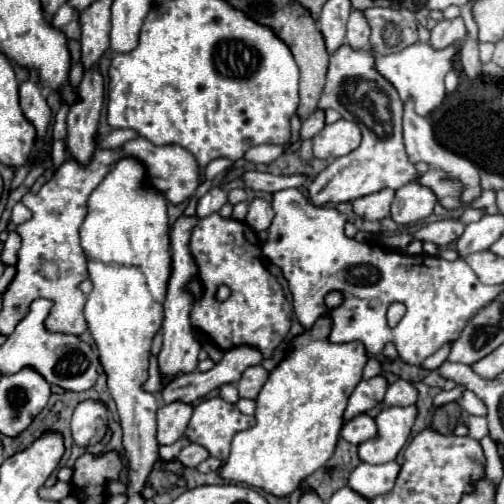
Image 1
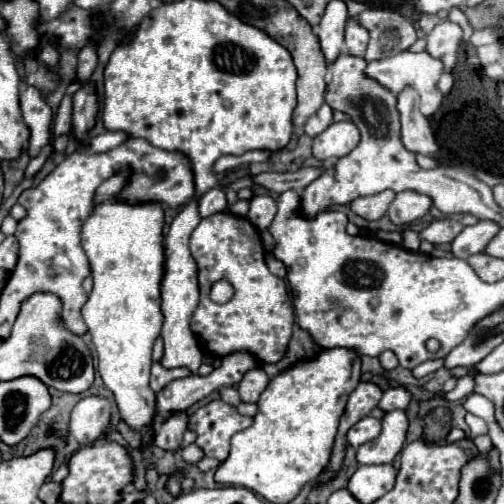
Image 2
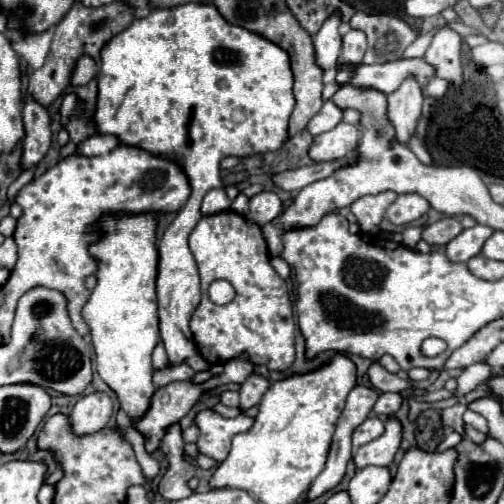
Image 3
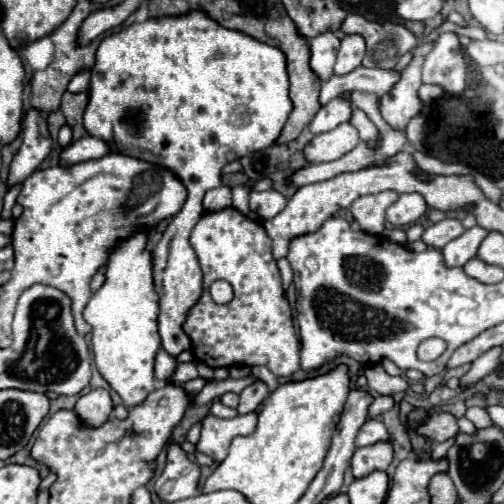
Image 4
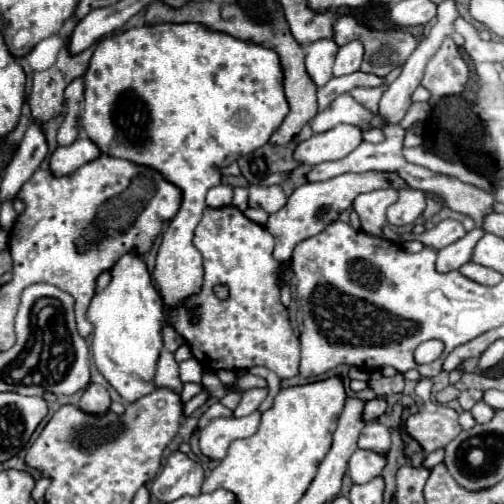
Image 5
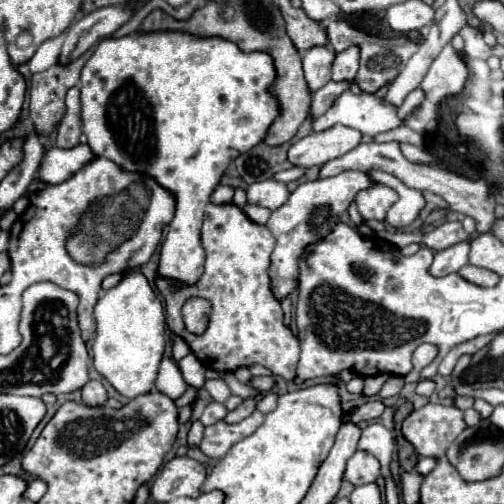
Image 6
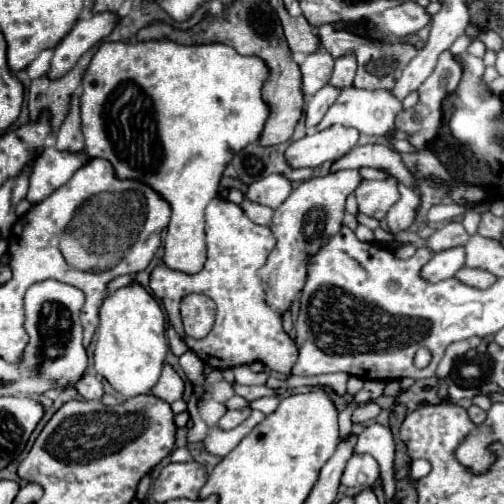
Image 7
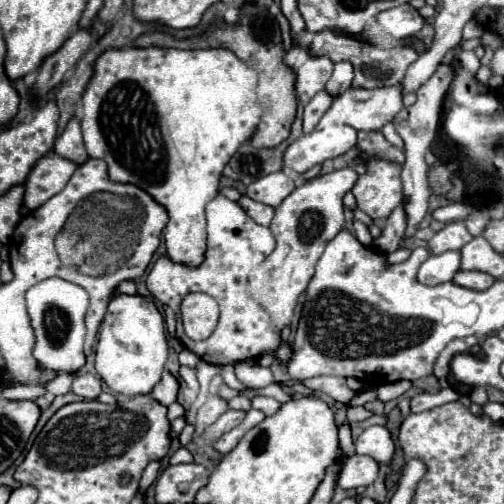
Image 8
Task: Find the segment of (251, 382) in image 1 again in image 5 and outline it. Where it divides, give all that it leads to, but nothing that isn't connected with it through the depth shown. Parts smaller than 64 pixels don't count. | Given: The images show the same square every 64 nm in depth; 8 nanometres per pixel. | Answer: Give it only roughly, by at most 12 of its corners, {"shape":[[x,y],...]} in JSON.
{"shape":[[266,388],[242,392],[234,418],[248,416],[266,398]]}

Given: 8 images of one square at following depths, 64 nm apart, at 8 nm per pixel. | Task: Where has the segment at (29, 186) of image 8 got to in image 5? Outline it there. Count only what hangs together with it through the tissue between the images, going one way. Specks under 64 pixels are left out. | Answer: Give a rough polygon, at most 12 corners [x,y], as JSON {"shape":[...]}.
{"shape":[[84,138],[52,152],[48,166],[68,176],[102,152]]}

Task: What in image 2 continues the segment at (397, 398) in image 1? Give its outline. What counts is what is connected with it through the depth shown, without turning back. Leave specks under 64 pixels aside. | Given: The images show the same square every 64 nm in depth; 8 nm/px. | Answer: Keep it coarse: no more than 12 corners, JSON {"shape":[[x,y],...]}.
{"shape":[[388,388],[378,402],[382,412],[404,410],[410,402],[406,388]]}

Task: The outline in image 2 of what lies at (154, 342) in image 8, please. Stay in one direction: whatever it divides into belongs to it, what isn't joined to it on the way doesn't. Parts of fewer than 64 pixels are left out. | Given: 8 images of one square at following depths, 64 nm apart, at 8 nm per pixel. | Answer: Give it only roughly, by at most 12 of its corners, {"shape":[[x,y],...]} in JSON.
{"shape":[[96,192],[82,308],[122,420],[154,440],[164,276],[158,202]]}

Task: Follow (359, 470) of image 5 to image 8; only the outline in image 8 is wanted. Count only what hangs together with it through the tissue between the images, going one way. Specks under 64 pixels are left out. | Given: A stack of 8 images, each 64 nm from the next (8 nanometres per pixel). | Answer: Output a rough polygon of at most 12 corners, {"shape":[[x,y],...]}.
{"shape":[[354,454],[338,476],[338,488],[370,486],[378,476],[378,462]]}

